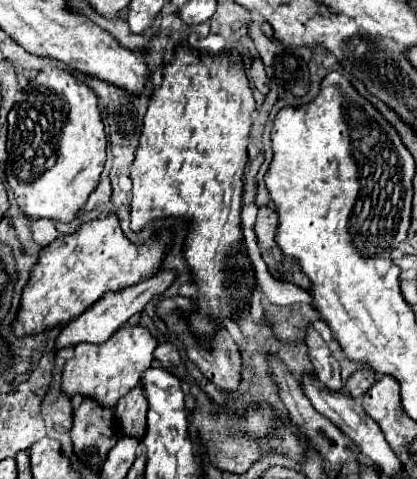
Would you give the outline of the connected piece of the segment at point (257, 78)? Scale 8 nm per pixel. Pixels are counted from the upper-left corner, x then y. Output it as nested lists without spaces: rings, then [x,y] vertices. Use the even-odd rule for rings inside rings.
[[[252,59],[248,75],[250,75],[252,83],[256,85],[256,89],[258,89],[262,95],[266,95],[266,93],[268,93],[268,85],[270,85],[270,81],[268,81],[268,77],[266,77],[266,71],[264,71],[264,65],[262,65],[260,59]]]

